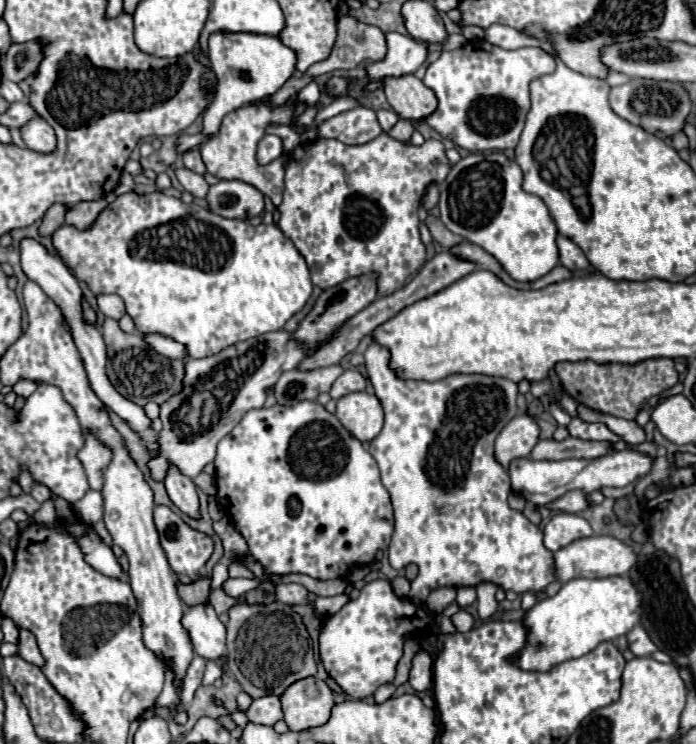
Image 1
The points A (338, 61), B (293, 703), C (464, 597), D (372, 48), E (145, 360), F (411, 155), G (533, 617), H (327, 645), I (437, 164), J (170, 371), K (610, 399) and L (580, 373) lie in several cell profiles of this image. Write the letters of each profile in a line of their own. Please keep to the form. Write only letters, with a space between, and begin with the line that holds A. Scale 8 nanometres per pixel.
A D
B
C
E J
F I
G
H
K L

